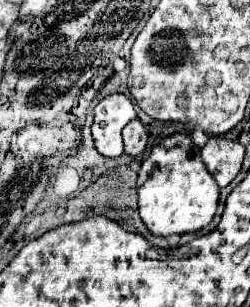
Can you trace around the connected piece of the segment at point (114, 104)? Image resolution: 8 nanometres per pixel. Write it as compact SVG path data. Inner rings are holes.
M123 94L105 96L93 112L93 142L99 154L105 158L119 158L123 154L121 130L131 118L135 118L135 108Z

